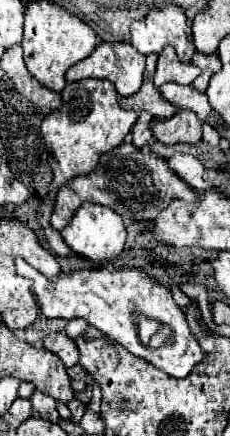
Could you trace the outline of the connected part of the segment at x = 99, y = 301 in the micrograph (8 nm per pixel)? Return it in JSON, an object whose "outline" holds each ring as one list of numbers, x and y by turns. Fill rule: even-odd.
{"outline":[[16,259,16,269,22,277,32,279,32,291,40,305,40,311,46,317,82,317,110,339,122,343,132,355,138,355,158,369,166,371,174,377,186,377,196,363,204,359,204,351,200,349,198,341,188,329,186,317,178,303,174,301,170,289,158,283,152,275,148,275,140,267,120,267,120,269,82,269,72,273,60,273,56,281,48,281,40,271,30,267,24,259],[152,321,156,323,158,331,156,337,142,335,140,323]]}

